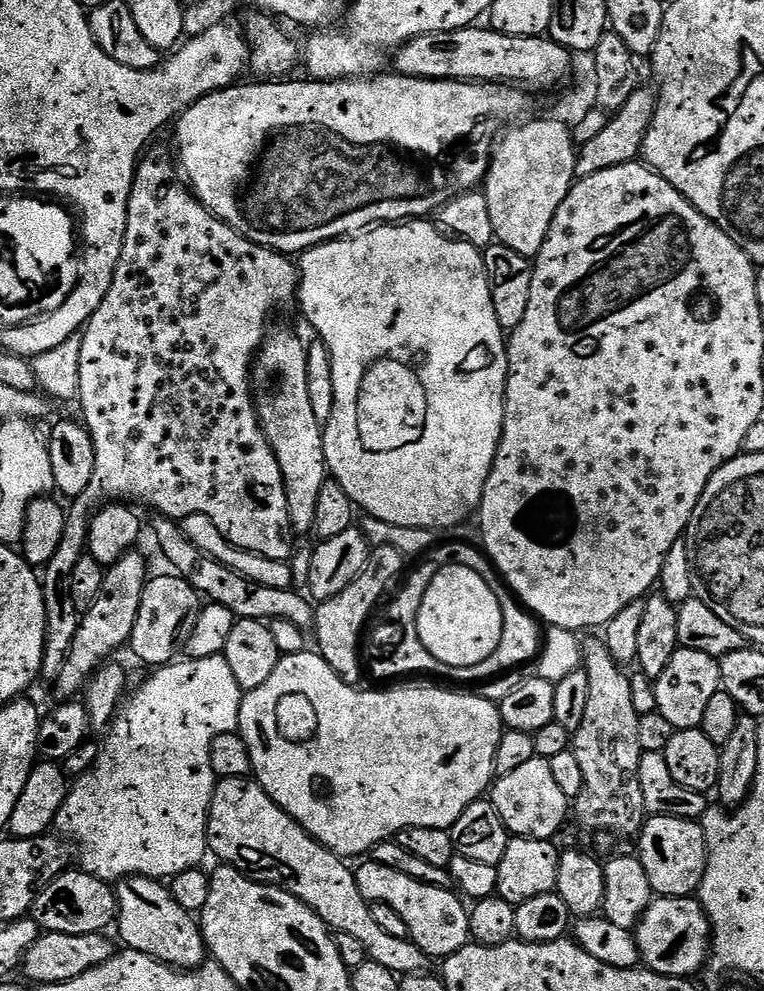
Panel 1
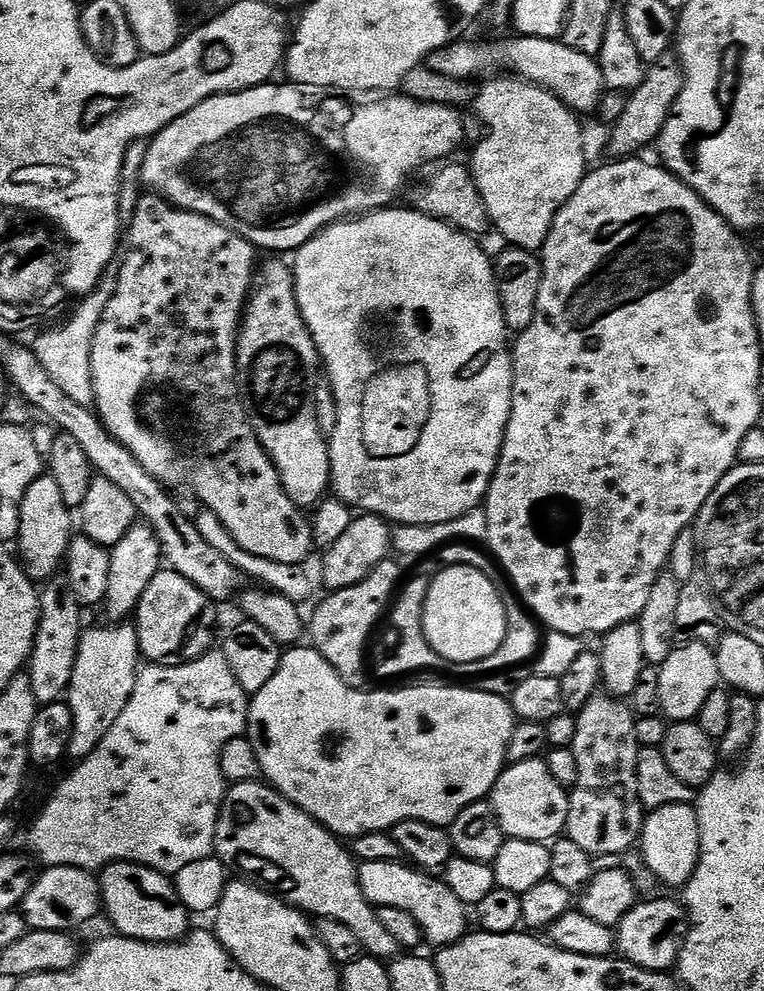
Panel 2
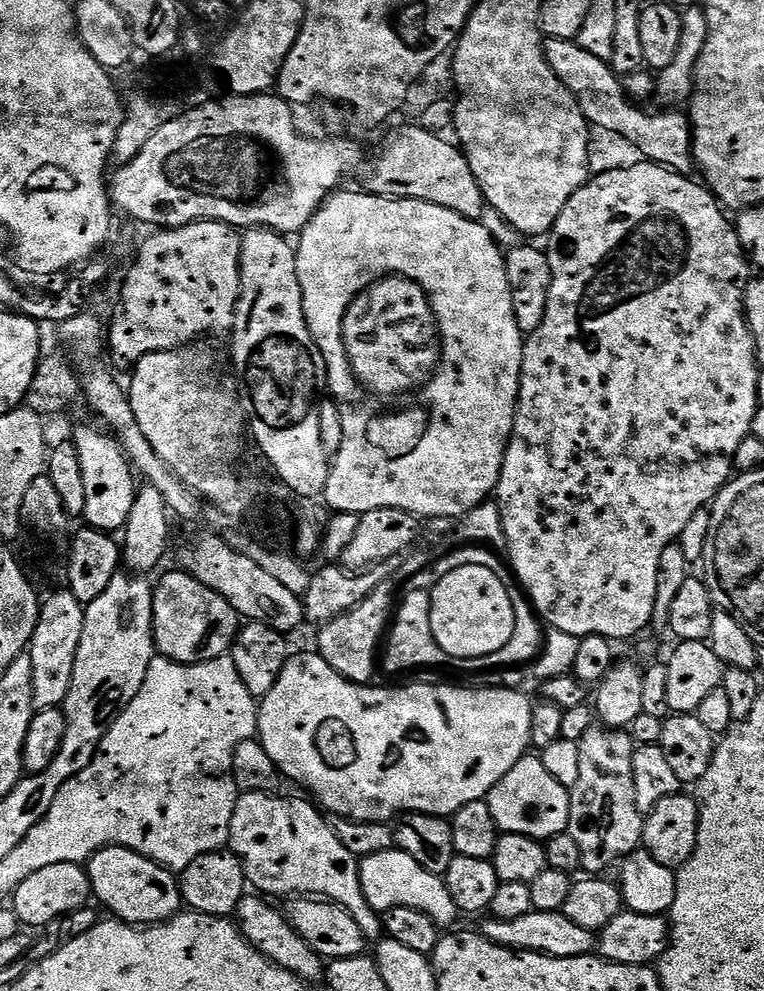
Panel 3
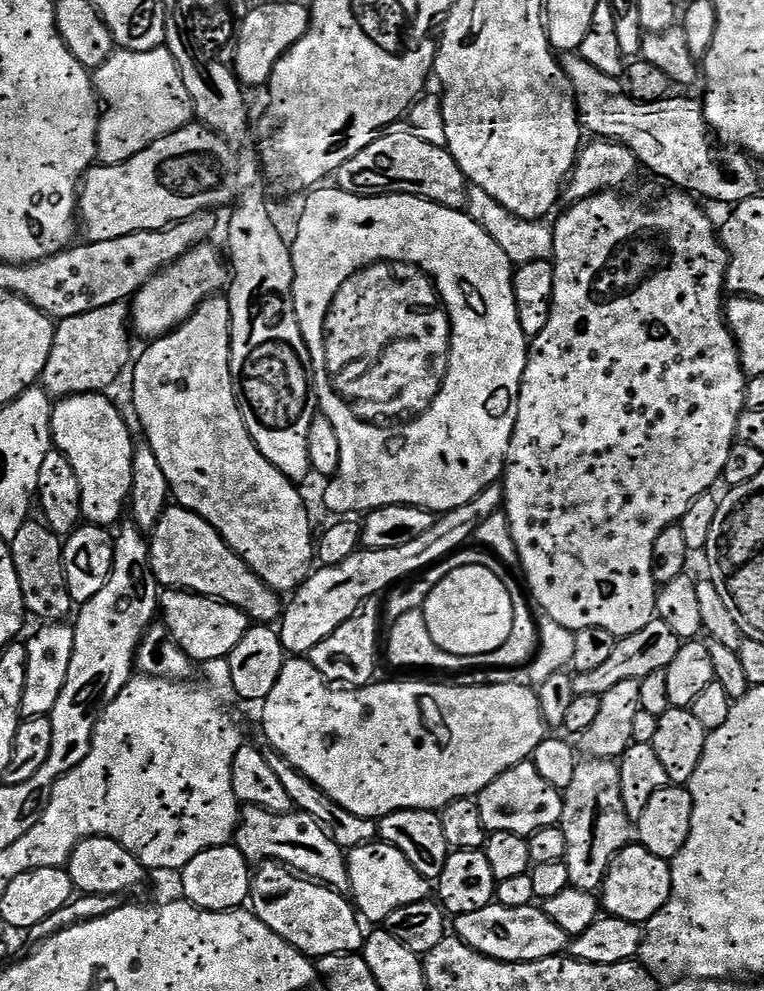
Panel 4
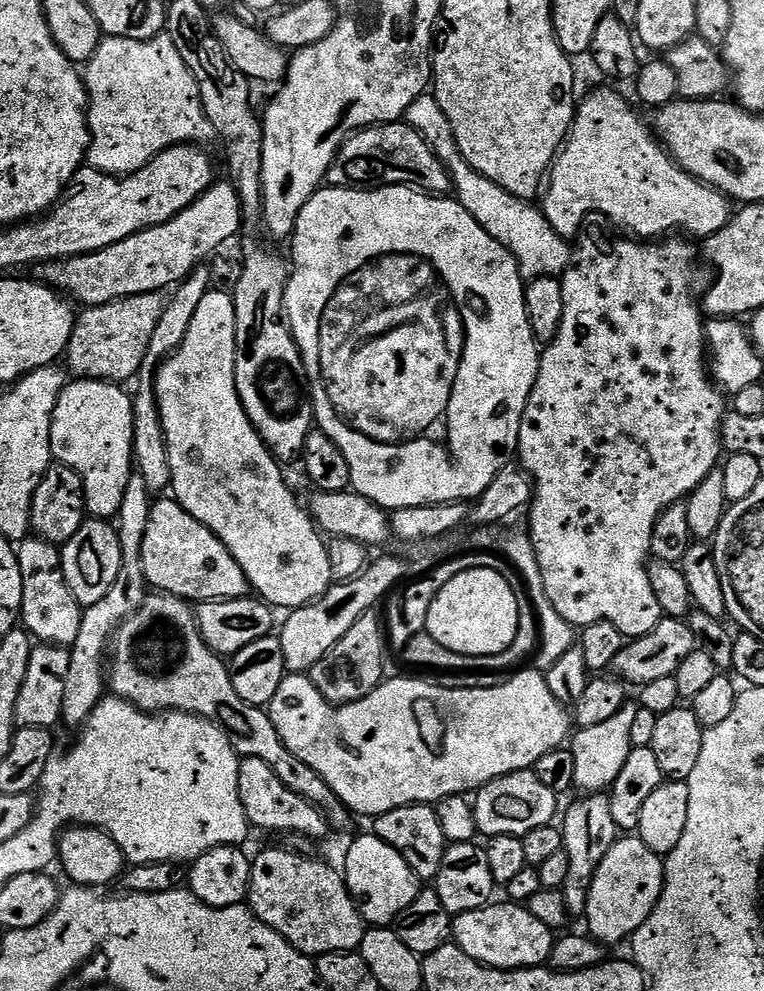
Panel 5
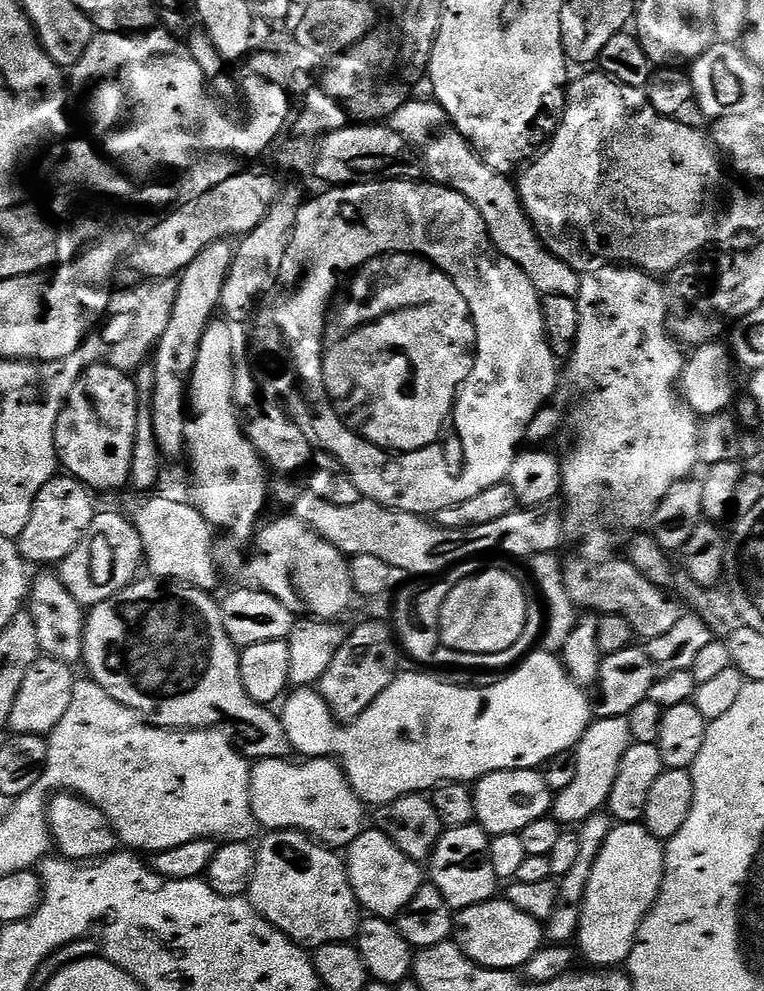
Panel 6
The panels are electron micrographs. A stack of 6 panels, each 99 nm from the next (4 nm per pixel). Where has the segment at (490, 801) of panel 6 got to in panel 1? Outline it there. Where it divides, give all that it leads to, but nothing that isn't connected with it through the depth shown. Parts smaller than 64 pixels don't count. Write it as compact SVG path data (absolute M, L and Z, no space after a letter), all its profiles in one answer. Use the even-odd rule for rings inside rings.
M538 755L518 766L518 770L510 770L510 774L499 777L490 789L490 799L512 836L552 840L564 819L570 816L570 800L558 786L550 760Z

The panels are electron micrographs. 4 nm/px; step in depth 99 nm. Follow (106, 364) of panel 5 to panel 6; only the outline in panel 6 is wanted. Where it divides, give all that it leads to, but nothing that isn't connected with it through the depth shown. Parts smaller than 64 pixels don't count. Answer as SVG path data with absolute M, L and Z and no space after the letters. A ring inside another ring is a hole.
M145 279L130 288L115 290L109 295L107 313L116 318L128 320L128 332L113 344L107 363L120 372L133 373L137 371L155 349L166 325L170 320L170 313L177 298L179 279Z

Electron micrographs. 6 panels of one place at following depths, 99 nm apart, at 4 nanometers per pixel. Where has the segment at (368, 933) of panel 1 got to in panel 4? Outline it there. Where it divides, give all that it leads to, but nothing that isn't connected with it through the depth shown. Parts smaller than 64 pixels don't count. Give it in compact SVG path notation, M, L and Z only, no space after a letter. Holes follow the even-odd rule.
M245 807L236 825L234 844L249 862L279 862L309 880L328 884L338 892L349 891L345 849L339 848L334 838L330 838L330 834L326 834L326 830L322 830L322 826L318 826L310 814L299 810L271 812L265 808Z

